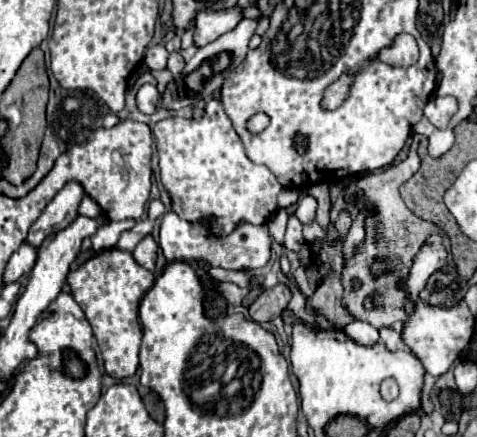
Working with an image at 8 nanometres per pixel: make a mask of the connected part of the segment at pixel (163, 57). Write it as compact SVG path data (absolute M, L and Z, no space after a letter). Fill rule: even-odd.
M154 45L154 47L150 47L148 49L148 53L146 53L146 65L150 67L150 69L154 69L154 71L160 71L160 69L166 69L166 61L168 61L168 51L166 51L166 47L164 45Z

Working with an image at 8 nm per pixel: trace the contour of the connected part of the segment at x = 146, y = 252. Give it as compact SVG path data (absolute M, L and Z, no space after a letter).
M146 235L146 237L136 245L136 249L134 249L132 255L134 255L134 259L136 259L142 267L154 271L156 253L158 253L158 241L156 241L152 235Z

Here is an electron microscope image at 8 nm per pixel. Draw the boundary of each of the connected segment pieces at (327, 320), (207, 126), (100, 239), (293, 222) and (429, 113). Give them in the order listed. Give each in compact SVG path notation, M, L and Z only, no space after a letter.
M328 271L328 277L322 281L322 285L316 289L316 293L308 299L310 307L318 309L318 325L322 329L332 327L344 327L354 317L342 307L342 285L338 281L338 275Z
M220 99L206 103L206 113L200 121L168 117L156 123L152 133L158 143L162 183L172 197L172 209L182 219L206 223L202 217L212 215L216 219L208 223L210 231L214 235L228 235L240 219L260 225L276 211L276 195L282 185L268 167L256 165L246 157L244 145L232 129Z
M124 219L124 221L112 221L108 225L98 227L98 231L90 237L92 239L92 250L96 251L96 253L104 251L106 243L116 243L120 233L126 231L126 229L132 229L134 223L136 223L134 219Z
M290 215L288 219L288 227L286 227L286 239L284 239L286 249L290 251L300 251L300 247L304 245L304 237L302 237L302 223L296 215Z
M432 97L424 107L424 115L438 129L446 129L450 117L458 111L458 103L454 97Z

